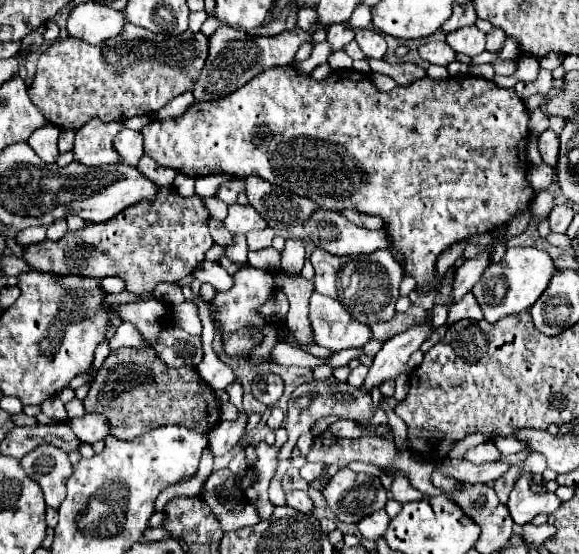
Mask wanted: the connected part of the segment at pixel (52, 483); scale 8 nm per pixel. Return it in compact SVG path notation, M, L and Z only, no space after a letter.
M52 444L36 448L20 460L24 472L36 480L44 492L44 500L50 508L58 508L66 498L66 480L70 478L72 464L68 454Z

